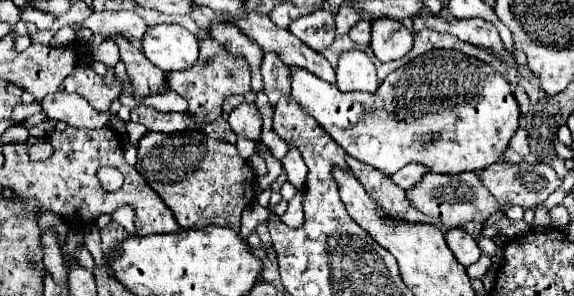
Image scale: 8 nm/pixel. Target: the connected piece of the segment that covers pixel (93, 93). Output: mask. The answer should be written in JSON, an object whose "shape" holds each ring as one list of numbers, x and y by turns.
{"shape":[[83,64,83,68,75,68,75,72,61,82,59,90,77,92,77,94,85,96,97,112,105,112,105,110,109,110,111,100,115,100,121,94,121,90,127,90,131,94,131,84,129,82,121,84,121,82,113,80,113,84,107,86,103,82,103,78,91,70,91,66]]}

